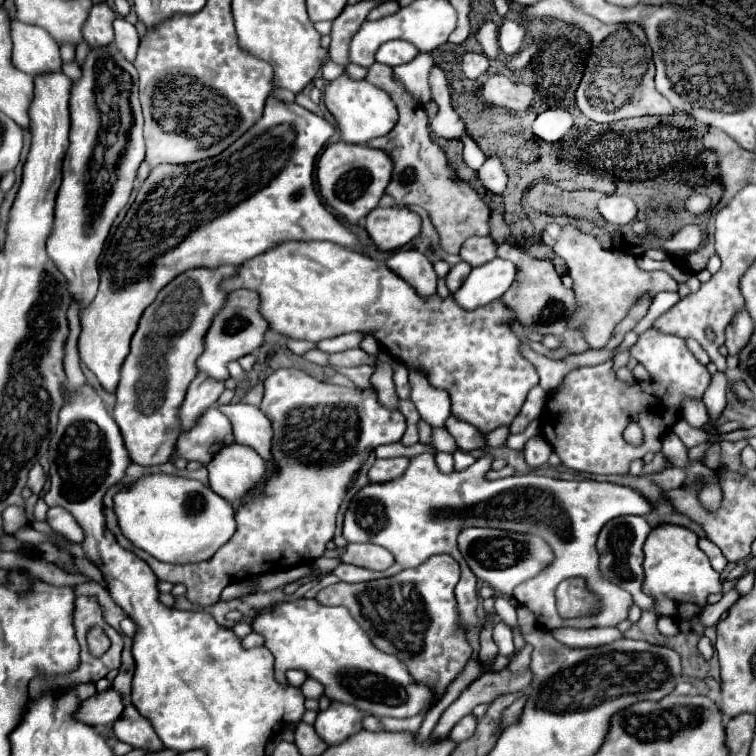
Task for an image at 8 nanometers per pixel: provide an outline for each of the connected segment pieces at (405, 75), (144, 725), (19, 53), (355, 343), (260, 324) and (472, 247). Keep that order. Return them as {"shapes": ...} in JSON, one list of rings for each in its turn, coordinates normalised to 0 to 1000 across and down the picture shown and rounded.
{"shapes":[[[[558,69],[553,71],[545,82],[524,87],[521,90],[521,106],[529,108],[548,132],[563,138],[571,132],[569,127],[569,111],[566,111],[566,98],[574,87],[574,79],[569,71]]],[[[167,931],[161,947],[148,958],[148,966],[159,981],[172,984],[175,989],[193,995],[212,995],[217,992],[217,984],[198,960],[201,958],[175,931]]],[[[13,26],[13,42],[19,56],[16,82],[24,93],[40,101],[79,93],[79,61],[58,37]]],[[[463,439],[463,442],[437,447],[437,450],[426,450],[426,452],[421,452],[419,460],[429,466],[452,466],[460,460],[474,460],[484,444],[487,444],[484,439]]],[[[331,384],[304,386],[299,394],[299,402],[294,405],[294,413],[288,413],[288,418],[283,418],[280,431],[275,434],[275,439],[270,444],[270,466],[259,476],[262,492],[278,497],[280,503],[299,503],[302,500],[299,481],[307,476],[315,476],[323,468],[341,463],[344,455],[349,452],[352,434],[354,434],[352,423],[341,415],[341,389],[331,386]]],[[[648,312],[619,315],[608,328],[608,341],[622,352],[638,352],[656,341],[656,323]]]]}

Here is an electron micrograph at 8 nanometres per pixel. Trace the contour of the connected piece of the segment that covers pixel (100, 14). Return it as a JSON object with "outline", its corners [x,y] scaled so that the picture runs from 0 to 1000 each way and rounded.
{"outline":[[[140,3],[132,5],[122,5],[114,32],[108,34],[108,45],[111,53],[119,61],[138,61],[146,58],[151,53],[151,40],[148,40],[148,29],[151,29],[151,16],[146,13],[146,8]]]}

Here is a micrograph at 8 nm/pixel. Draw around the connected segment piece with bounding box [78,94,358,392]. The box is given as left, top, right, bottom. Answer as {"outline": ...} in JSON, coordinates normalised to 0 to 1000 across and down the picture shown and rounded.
{"outline":[[[357,124],[341,164],[336,164],[294,204],[257,217],[212,217],[201,222],[198,233],[183,251],[177,272],[172,272],[167,288],[146,315],[135,347],[130,389],[106,415],[106,474],[127,495],[127,500],[132,500],[132,508],[143,519],[151,519],[156,508],[159,484],[172,463],[172,447],[180,439],[190,407],[225,370],[230,370],[230,365],[238,365],[251,354],[288,354],[302,349],[317,352],[333,339],[341,339],[376,317],[434,317],[458,328],[474,325],[471,310],[431,278],[415,251],[415,212],[439,177],[442,167],[429,156],[389,135],[373,135]]]}

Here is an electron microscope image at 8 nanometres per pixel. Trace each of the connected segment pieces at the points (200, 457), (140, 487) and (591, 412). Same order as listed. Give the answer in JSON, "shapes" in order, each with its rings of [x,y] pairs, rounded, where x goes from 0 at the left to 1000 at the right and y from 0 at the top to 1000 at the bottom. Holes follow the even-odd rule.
{"shapes":[[[[278,540],[267,550],[267,556],[262,556],[262,561],[257,561],[235,579],[230,606],[243,606],[249,611],[259,608],[272,616],[283,606],[283,598],[288,598],[288,593],[307,585],[310,577],[304,556],[288,540]]],[[[222,627],[185,632],[172,648],[156,651],[151,656],[151,677],[164,709],[169,709],[180,725],[225,746],[275,741],[312,701],[310,675],[296,659],[286,656],[262,635]]],[[[860,434],[845,443],[844,451],[836,459],[843,478],[853,483],[854,489],[860,492],[857,505],[823,508],[812,500],[810,479],[799,479],[794,484],[757,489],[749,497],[749,503],[741,508],[741,513],[733,519],[733,524],[722,532],[720,545],[728,545],[728,561],[717,563],[717,574],[728,585],[733,598],[741,603],[743,616],[767,622],[767,624],[778,624],[778,627],[825,627],[825,624],[831,624],[831,614],[836,608],[849,606],[854,598],[873,598],[873,579],[892,563],[897,545],[899,545],[899,532],[905,524],[929,526],[929,521],[939,505],[939,492],[934,489],[931,481],[926,481],[921,476],[921,471],[910,463],[910,458],[902,447],[886,444],[886,442],[873,442]],[[836,553],[852,569],[852,585],[847,590],[836,590],[823,579],[823,571],[831,563],[831,556],[836,556]]]]}

